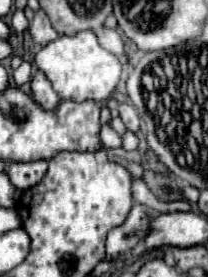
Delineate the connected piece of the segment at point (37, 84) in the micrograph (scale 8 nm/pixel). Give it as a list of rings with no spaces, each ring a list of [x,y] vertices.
[[[37,71],[31,79],[31,93],[37,105],[41,105],[41,109],[49,111],[55,109],[59,105],[59,95],[53,91],[51,83],[47,81],[47,77],[43,75],[43,71]]]

